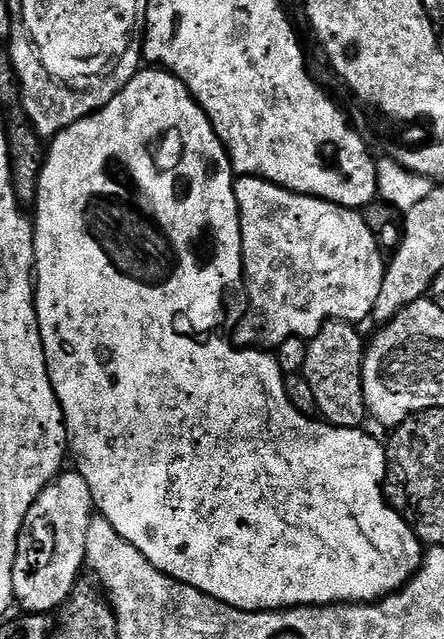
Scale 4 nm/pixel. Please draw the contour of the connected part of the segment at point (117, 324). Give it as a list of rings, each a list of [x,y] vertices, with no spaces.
[[[163,68],[148,69],[152,70],[141,69],[122,90],[118,91],[109,102],[103,103],[95,113],[61,129],[58,133],[60,135],[53,140],[52,146],[50,142],[47,147],[44,166],[40,169],[38,192],[34,203],[36,218],[34,217],[32,228],[32,243],[36,257],[34,271],[36,319],[40,325],[40,335],[46,352],[48,375],[52,381],[54,392],[58,396],[58,404],[64,413],[70,454],[71,457],[76,457],[74,470],[81,474],[82,479],[86,480],[87,487],[90,488],[92,505],[98,511],[99,517],[110,520],[114,532],[118,532],[118,536],[122,536],[122,540],[134,544],[134,548],[138,548],[138,552],[142,552],[142,556],[146,556],[146,560],[150,560],[150,564],[154,564],[154,568],[158,568],[166,576],[187,586],[198,588],[206,596],[210,596],[214,600],[222,600],[222,604],[230,604],[239,610],[261,612],[287,610],[289,607],[299,606],[330,606],[336,603],[377,603],[380,599],[395,594],[410,581],[416,571],[420,569],[420,563],[424,561],[426,553],[420,539],[408,527],[403,516],[388,505],[388,500],[384,496],[384,477],[388,471],[388,452],[385,443],[371,438],[368,434],[363,434],[365,432],[363,429],[351,426],[330,426],[323,420],[313,420],[309,415],[298,412],[298,408],[294,408],[284,387],[286,375],[280,371],[280,366],[271,353],[259,348],[237,348],[229,339],[229,343],[224,339],[224,333],[228,330],[228,318],[234,317],[233,319],[235,319],[237,317],[236,301],[239,298],[241,301],[245,297],[242,232],[240,231],[240,213],[238,212],[232,162],[228,158],[228,153],[224,151],[220,138],[214,132],[206,112],[193,100],[192,94],[182,84],[182,80],[178,80],[175,74],[171,74],[169,70]]]

